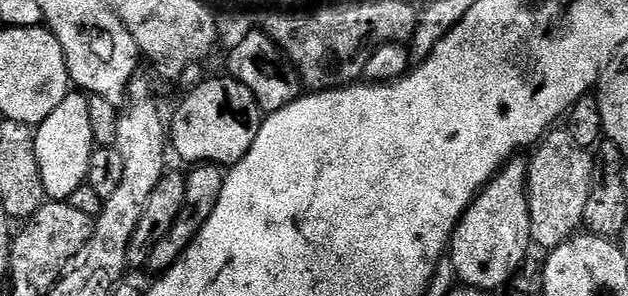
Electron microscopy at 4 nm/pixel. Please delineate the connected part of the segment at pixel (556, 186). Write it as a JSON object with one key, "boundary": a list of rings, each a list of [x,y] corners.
{"boundary":[[[552,130],[547,133],[545,139],[538,145],[535,158],[529,162],[529,194],[532,198],[533,227],[531,239],[544,250],[556,248],[558,244],[564,244],[572,236],[584,227],[589,198],[597,184],[597,164],[590,156],[588,149],[576,139],[574,132],[570,130]]]}

